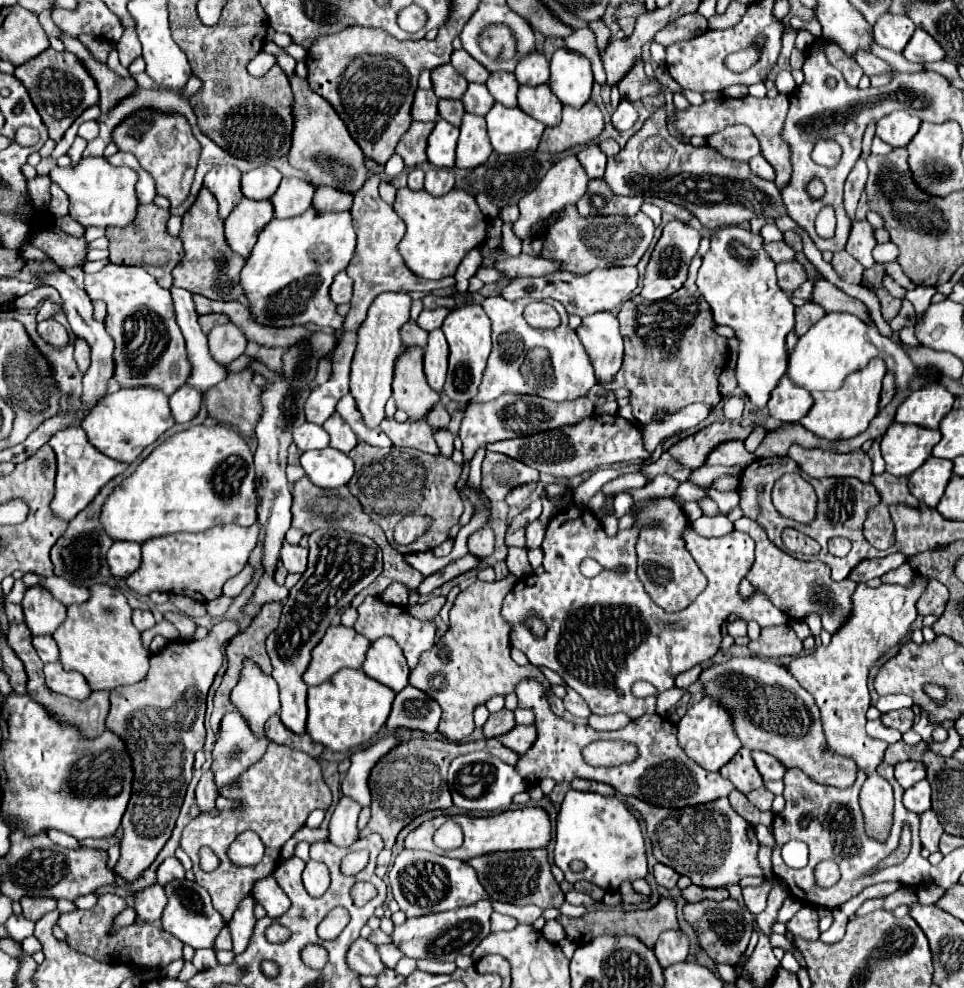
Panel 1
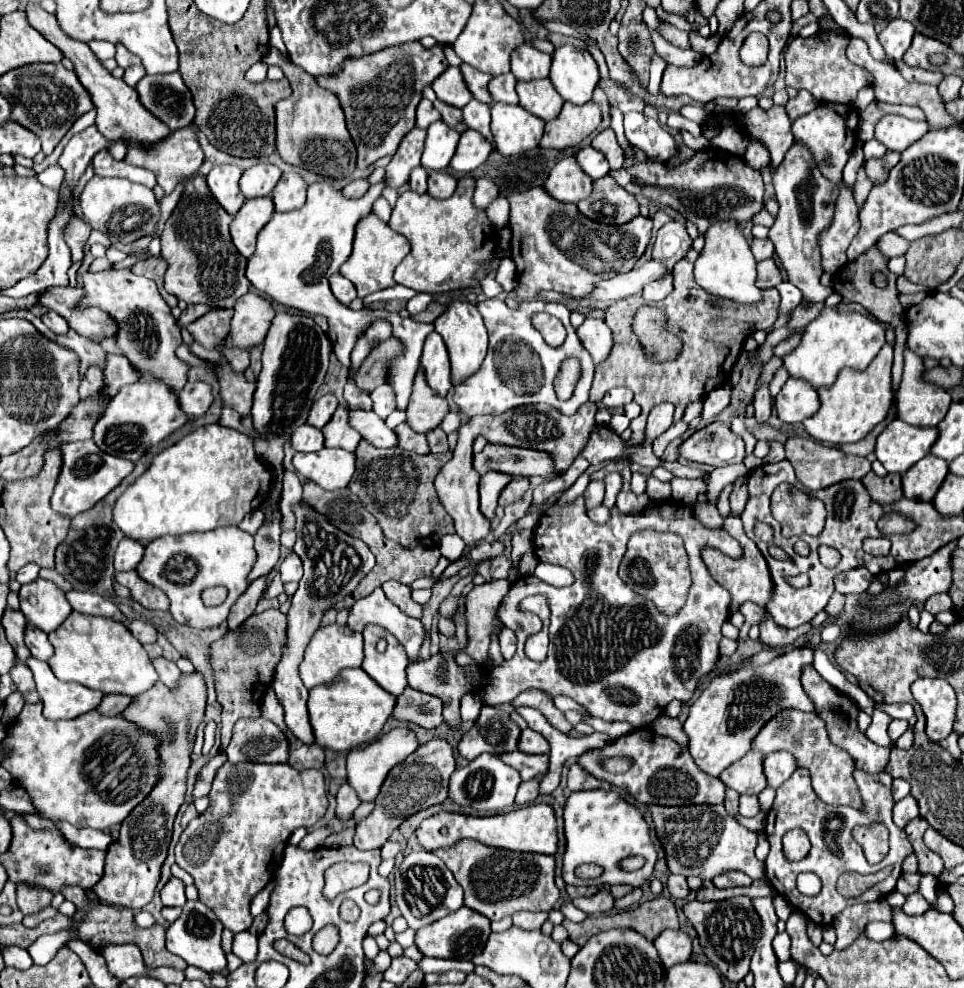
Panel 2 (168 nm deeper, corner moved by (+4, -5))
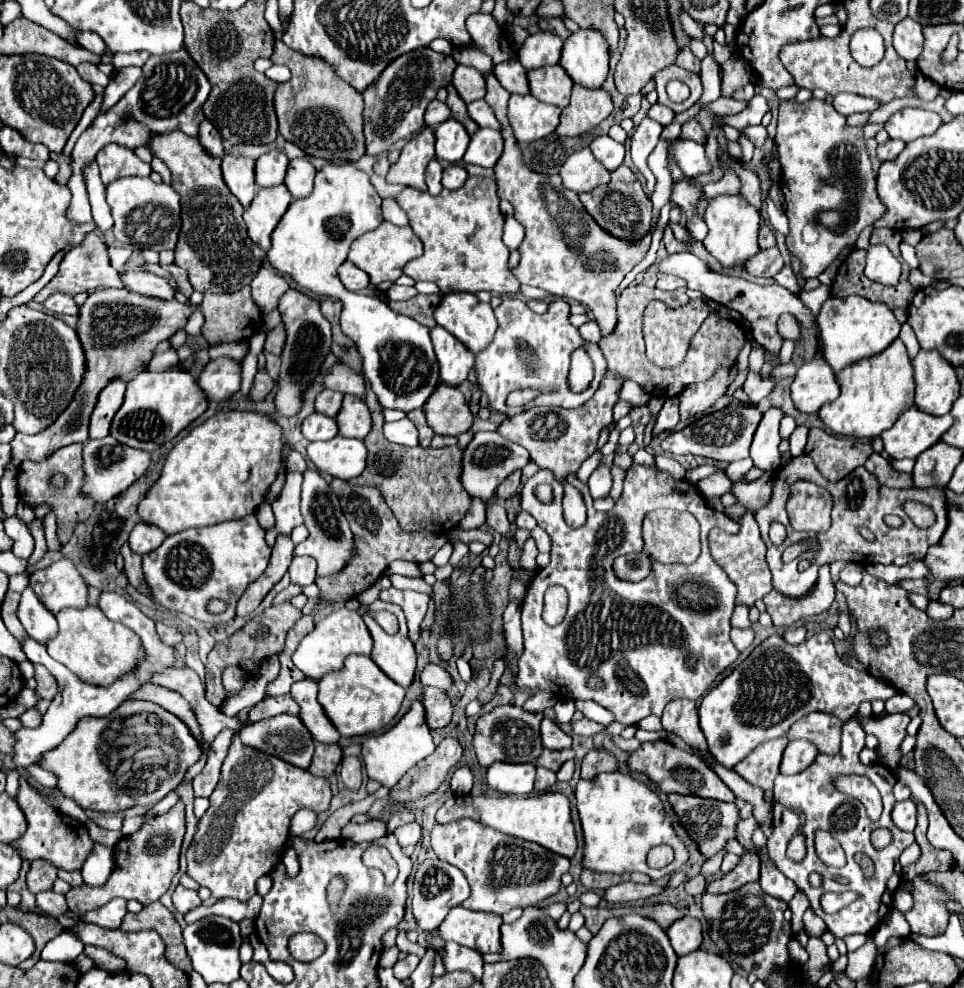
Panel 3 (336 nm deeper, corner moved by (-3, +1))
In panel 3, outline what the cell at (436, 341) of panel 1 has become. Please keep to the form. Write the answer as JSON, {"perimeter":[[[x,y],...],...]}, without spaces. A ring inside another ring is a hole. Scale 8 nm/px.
{"perimeter":[[[441,325],[431,329],[431,341],[439,361],[439,377],[443,383],[457,387],[463,383],[475,363],[475,355],[467,353],[467,347],[461,345],[447,329]]]}

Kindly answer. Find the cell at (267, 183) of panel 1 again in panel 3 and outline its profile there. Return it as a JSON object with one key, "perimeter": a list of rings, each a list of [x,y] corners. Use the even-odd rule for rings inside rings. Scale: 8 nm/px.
{"perimeter":[[[271,151],[255,161],[255,183],[259,187],[275,187],[285,179],[289,159],[283,151]]]}

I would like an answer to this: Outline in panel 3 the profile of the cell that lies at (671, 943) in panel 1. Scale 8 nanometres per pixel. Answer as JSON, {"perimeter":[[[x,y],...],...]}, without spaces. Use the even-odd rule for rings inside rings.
{"perimeter":[[[683,917],[679,921],[675,921],[669,929],[667,929],[667,937],[671,941],[671,947],[675,949],[675,953],[687,955],[691,951],[697,951],[703,935],[701,935],[701,923],[693,917]]]}

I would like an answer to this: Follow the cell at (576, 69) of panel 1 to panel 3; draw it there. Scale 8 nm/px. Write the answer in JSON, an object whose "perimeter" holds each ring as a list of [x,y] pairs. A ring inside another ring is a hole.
{"perimeter":[[[579,29],[563,45],[559,65],[573,83],[599,89],[609,73],[609,51],[603,35],[595,29]]]}

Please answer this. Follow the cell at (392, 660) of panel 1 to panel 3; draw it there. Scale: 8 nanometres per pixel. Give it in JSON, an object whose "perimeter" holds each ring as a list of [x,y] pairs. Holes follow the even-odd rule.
{"perimeter":[[[375,601],[371,605],[365,607],[363,613],[365,625],[369,627],[369,633],[373,637],[373,651],[371,651],[371,659],[379,665],[379,669],[383,669],[383,673],[387,677],[391,677],[397,685],[401,687],[409,687],[415,675],[415,649],[413,643],[407,635],[407,623],[405,623],[405,615],[397,605],[391,603],[383,603],[383,601]],[[369,611],[389,611],[399,619],[399,631],[397,635],[387,635],[379,623],[367,613]]]}

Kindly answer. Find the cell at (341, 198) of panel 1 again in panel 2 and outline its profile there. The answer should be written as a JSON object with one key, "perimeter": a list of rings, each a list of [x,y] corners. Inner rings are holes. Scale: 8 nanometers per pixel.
{"perimeter":[[[358,179],[358,181],[352,181],[352,183],[348,183],[348,185],[344,187],[344,195],[358,199],[360,195],[364,195],[364,193],[368,191],[368,187],[370,187],[368,179]]]}

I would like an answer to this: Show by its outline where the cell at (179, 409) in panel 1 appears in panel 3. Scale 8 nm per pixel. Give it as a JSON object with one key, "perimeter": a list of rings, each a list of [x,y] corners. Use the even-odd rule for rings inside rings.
{"perimeter":[[[227,357],[209,361],[199,375],[199,387],[203,389],[209,401],[227,401],[235,391],[239,391],[239,385],[239,363]]]}

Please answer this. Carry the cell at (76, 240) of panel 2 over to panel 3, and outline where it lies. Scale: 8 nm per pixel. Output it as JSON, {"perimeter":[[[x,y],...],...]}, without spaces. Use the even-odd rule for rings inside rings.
{"perimeter":[[[87,233],[87,237],[75,247],[75,251],[69,251],[63,257],[57,275],[33,297],[33,301],[43,303],[53,293],[65,293],[65,295],[73,297],[73,295],[81,293],[81,291],[93,291],[97,287],[123,287],[123,283],[119,279],[119,273],[109,265],[105,245],[99,241],[99,237],[95,237],[95,233]]]}

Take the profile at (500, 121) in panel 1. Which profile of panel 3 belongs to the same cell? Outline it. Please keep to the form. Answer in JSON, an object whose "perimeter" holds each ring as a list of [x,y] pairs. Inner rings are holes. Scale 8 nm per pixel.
{"perimeter":[[[511,95],[509,125],[517,143],[531,143],[547,137],[559,123],[561,109],[537,101],[533,95]]]}

